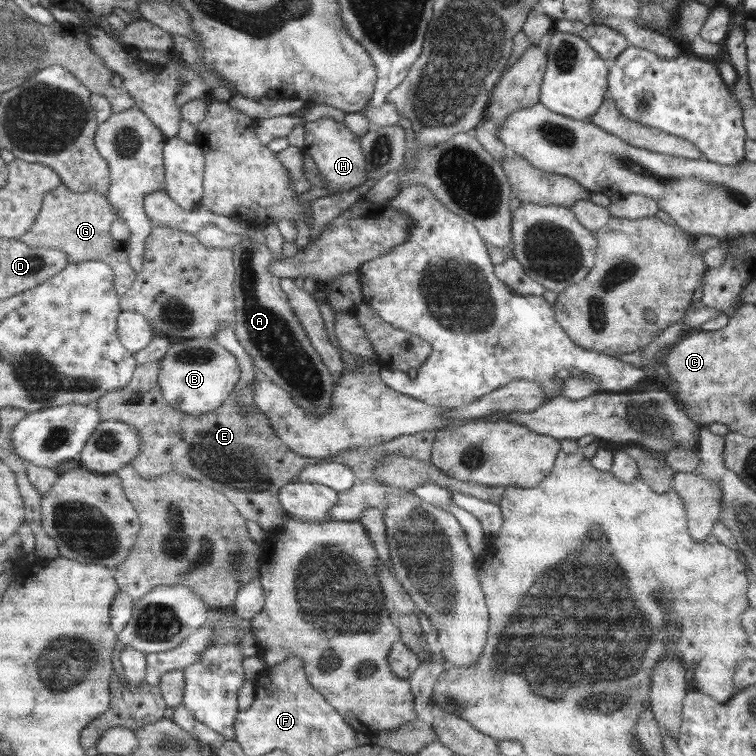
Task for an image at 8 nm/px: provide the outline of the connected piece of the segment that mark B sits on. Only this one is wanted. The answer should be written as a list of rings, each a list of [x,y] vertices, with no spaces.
[[[189,338],[171,344],[160,364],[158,386],[164,400],[168,406],[190,414],[216,410],[232,395],[242,372],[236,357],[213,338]]]

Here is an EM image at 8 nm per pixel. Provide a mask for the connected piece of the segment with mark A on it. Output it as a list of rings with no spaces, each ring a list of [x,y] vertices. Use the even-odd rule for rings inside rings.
[[[243,241],[233,250],[235,279],[233,297],[235,298],[235,335],[244,350],[250,355],[255,368],[264,372],[270,381],[283,388],[300,408],[309,413],[324,414],[331,407],[333,388],[332,376],[324,364],[322,357],[311,345],[301,322],[294,316],[290,308],[287,294],[281,289],[281,278],[274,276],[267,266],[274,260],[272,251],[265,244]]]

